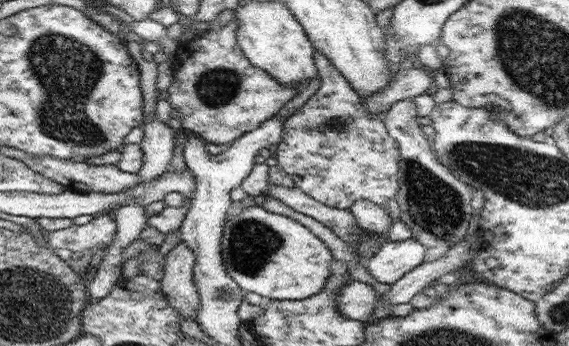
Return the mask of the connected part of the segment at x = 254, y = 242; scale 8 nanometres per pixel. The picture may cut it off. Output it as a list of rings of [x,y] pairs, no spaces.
[[[255,205],[226,220],[222,232],[222,255],[229,276],[245,291],[256,292],[265,301],[303,300],[321,292],[331,276],[332,254],[329,247],[306,226],[290,217],[275,214]]]

